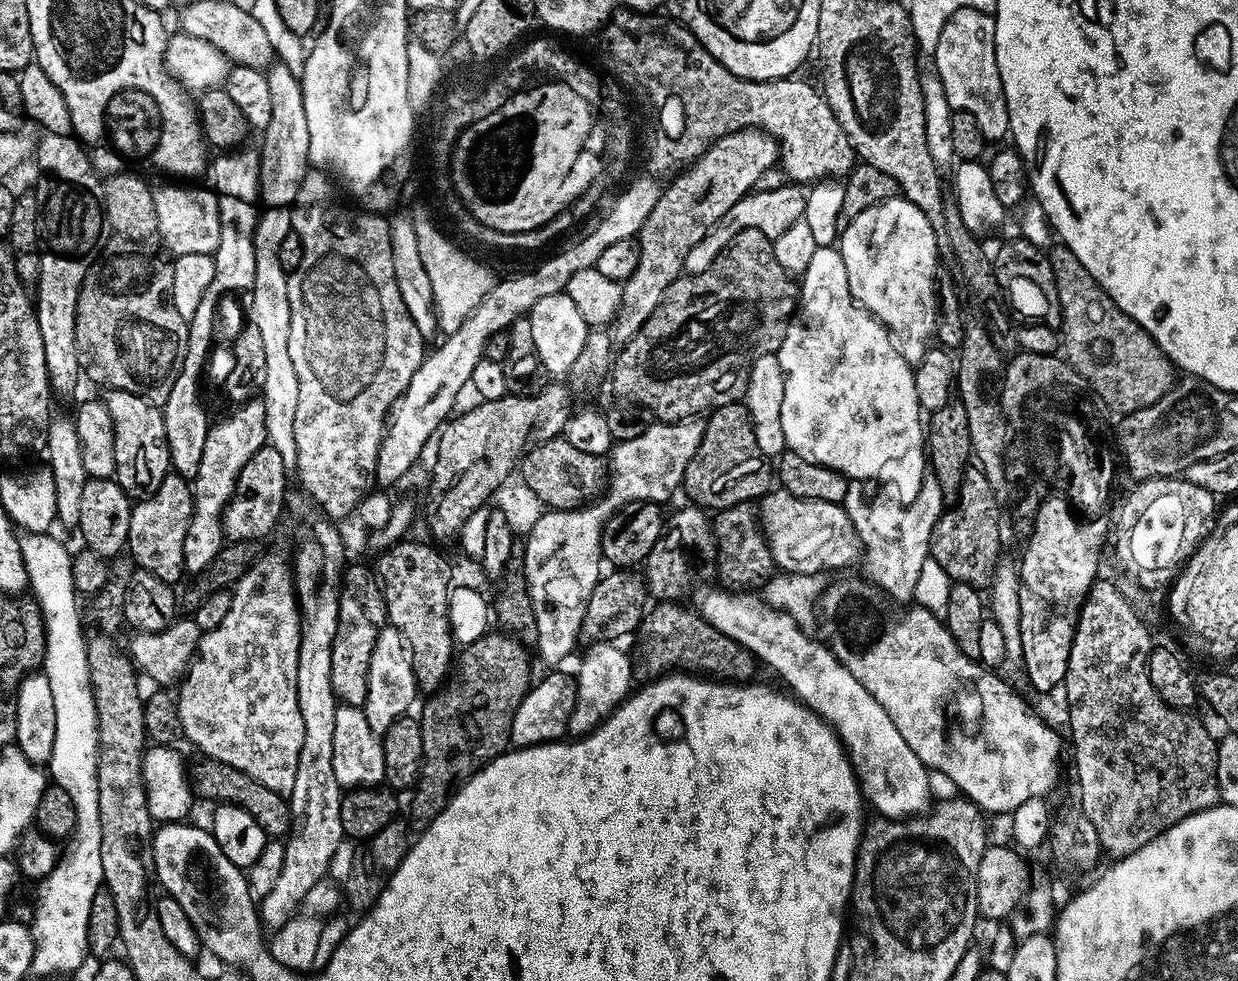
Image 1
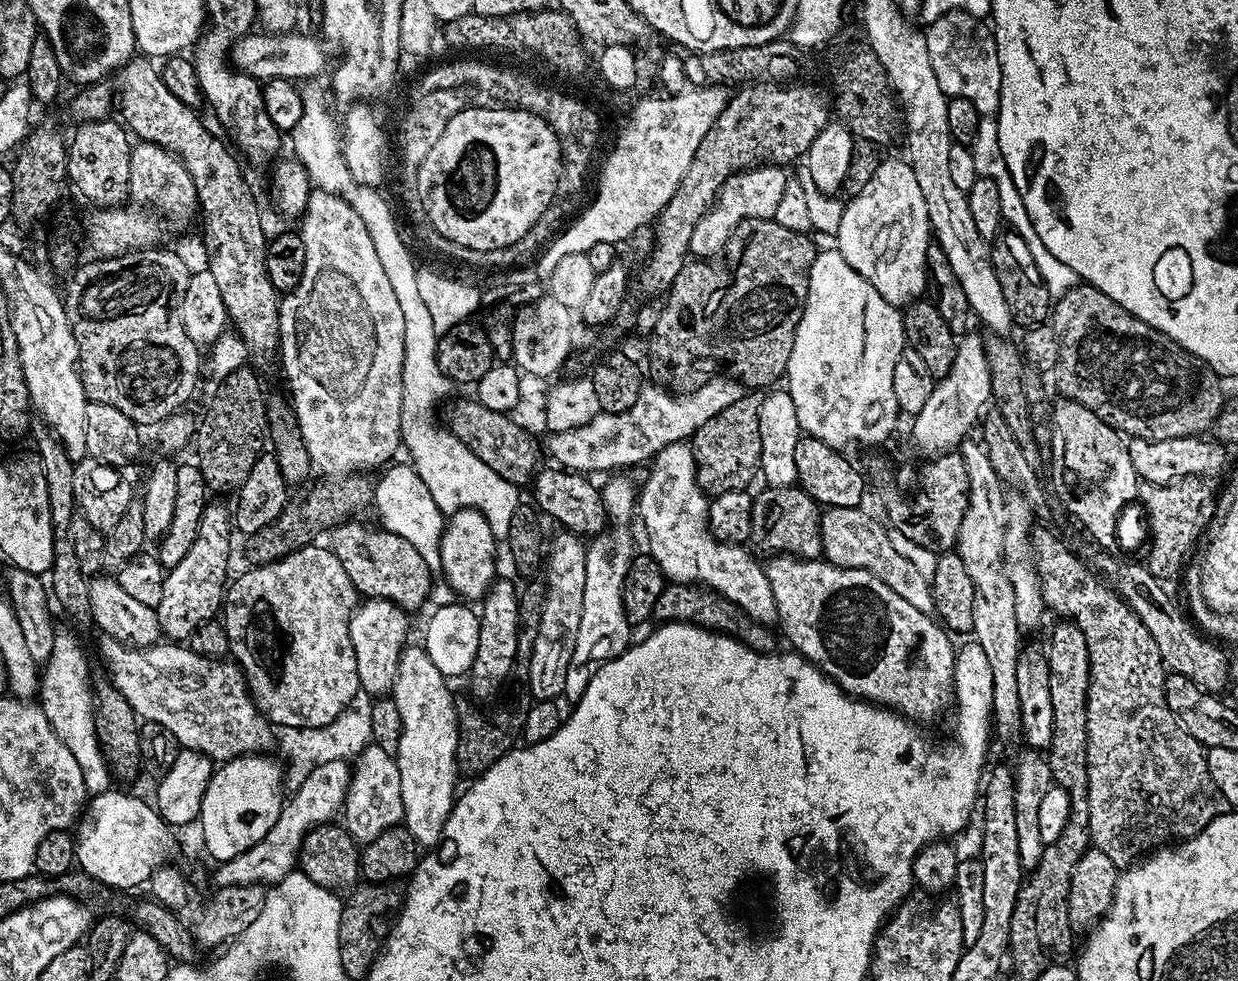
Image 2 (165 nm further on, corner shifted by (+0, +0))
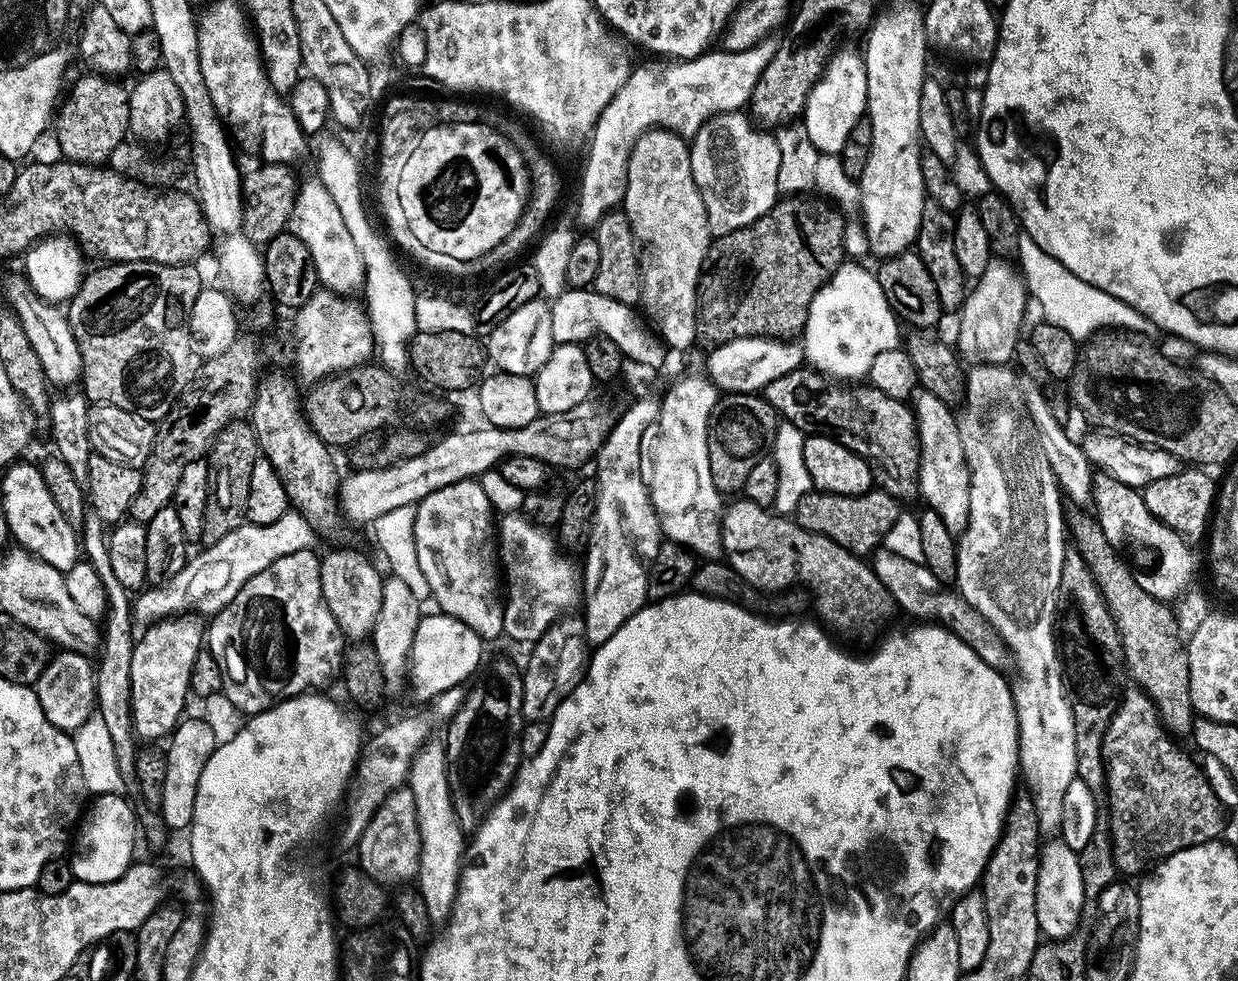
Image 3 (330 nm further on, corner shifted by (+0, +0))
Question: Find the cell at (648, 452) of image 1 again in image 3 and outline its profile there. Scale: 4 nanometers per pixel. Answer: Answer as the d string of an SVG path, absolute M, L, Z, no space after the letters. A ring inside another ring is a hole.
M568 614L550 625L531 645L528 665L523 665L521 717L528 722L548 722L574 685L581 679L590 656L590 645L584 637L584 622L579 615Z

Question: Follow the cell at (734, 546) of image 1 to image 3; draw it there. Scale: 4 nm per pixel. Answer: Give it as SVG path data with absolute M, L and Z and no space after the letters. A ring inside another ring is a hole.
M813 490L805 494L798 502L794 519L806 530L838 542L847 552L857 554L873 553L884 543L886 530L900 517L902 508L898 506L897 497L888 492L869 490L857 496L835 496L829 492Z

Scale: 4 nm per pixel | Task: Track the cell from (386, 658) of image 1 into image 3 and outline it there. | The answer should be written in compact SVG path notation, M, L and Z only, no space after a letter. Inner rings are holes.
M340 548L321 559L320 577L324 601L330 606L330 614L334 614L340 631L349 641L367 641L374 630L374 622L378 622L378 609L382 606L385 579L379 570L362 553Z

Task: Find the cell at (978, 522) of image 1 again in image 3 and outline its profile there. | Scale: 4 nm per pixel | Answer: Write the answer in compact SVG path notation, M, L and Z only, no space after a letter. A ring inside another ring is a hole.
M801 366L790 374L782 374L782 378L774 378L774 382L770 382L770 386L764 388L762 395L777 417L798 426L805 434L829 432L835 440L842 442L842 446L857 452L870 466L875 487L879 491L888 492L897 498L908 496L911 492L915 493L919 470L919 450L913 409L905 401L890 398L877 388L856 387L860 386L845 386L843 383L833 382L824 373L816 371L815 368Z

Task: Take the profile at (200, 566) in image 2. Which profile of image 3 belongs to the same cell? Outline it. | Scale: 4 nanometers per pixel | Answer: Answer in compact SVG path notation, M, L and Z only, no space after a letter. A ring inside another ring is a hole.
M181 614L157 620L144 632L133 643L130 658L132 730L137 741L160 742L171 737L185 715L184 703L190 700L190 674L194 658L198 658L206 640L206 624L199 615Z

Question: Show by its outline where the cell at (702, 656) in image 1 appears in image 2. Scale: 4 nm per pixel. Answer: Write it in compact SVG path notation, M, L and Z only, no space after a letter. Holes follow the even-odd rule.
M665 583L662 594L658 594L658 602L654 602L652 615L660 622L699 624L701 628L713 629L724 633L725 636L735 636L747 648L755 652L772 654L777 651L776 636L769 625L750 618L750 614L742 611L737 604L699 584Z

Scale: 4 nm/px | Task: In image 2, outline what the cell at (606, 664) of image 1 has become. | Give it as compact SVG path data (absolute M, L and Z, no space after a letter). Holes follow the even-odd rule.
M616 474L608 485L603 485L604 508L610 517L611 526L605 527L599 536L591 537L586 548L586 590L582 594L582 622L578 622L578 638L574 642L574 654L566 670L566 686L563 699L575 702L586 694L590 678L608 660L628 651L633 643L633 625L628 622L624 609L624 582L632 569L632 532L624 523L633 519L638 508L638 488L626 477Z

